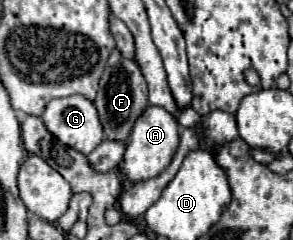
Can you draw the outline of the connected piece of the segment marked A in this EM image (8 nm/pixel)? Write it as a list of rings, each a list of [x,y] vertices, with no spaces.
[[[148,106],[136,120],[132,134],[126,140],[126,154],[122,160],[122,172],[130,182],[140,182],[158,176],[174,158],[180,142],[180,126],[176,118],[162,106]]]

